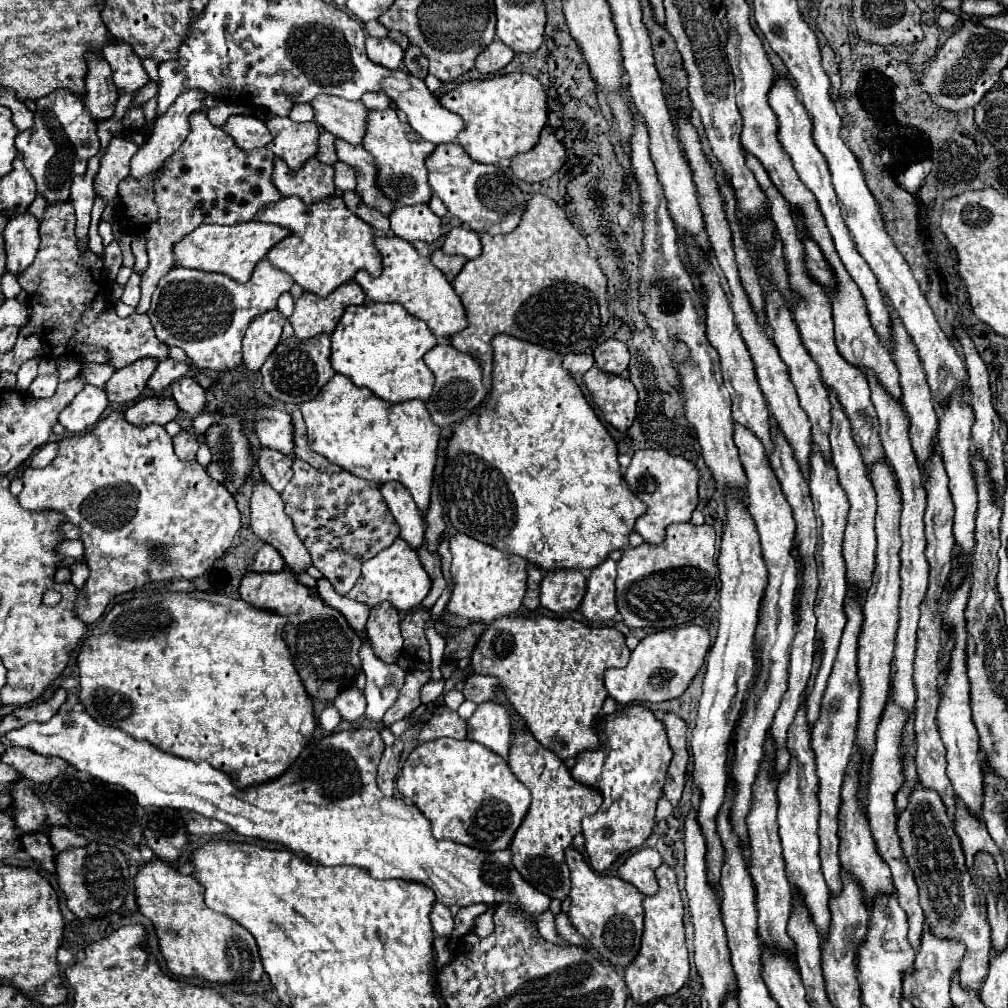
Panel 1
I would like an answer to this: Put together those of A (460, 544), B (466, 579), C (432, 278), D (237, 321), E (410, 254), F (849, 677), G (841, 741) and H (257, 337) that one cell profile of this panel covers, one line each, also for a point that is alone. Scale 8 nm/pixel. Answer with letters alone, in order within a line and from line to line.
A B
C E
D
F G
H

